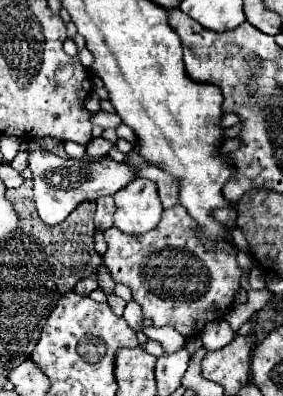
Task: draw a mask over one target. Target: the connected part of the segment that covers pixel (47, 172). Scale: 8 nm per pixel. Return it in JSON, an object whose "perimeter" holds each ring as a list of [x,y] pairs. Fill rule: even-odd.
{"perimeter":[[[32,151],[28,159],[34,179],[34,201],[38,215],[48,225],[62,223],[78,203],[86,199],[98,199],[104,195],[114,195],[136,179],[136,169],[128,163],[116,163],[114,159],[100,157],[98,161],[80,161],[80,159],[62,159],[50,151]]]}

